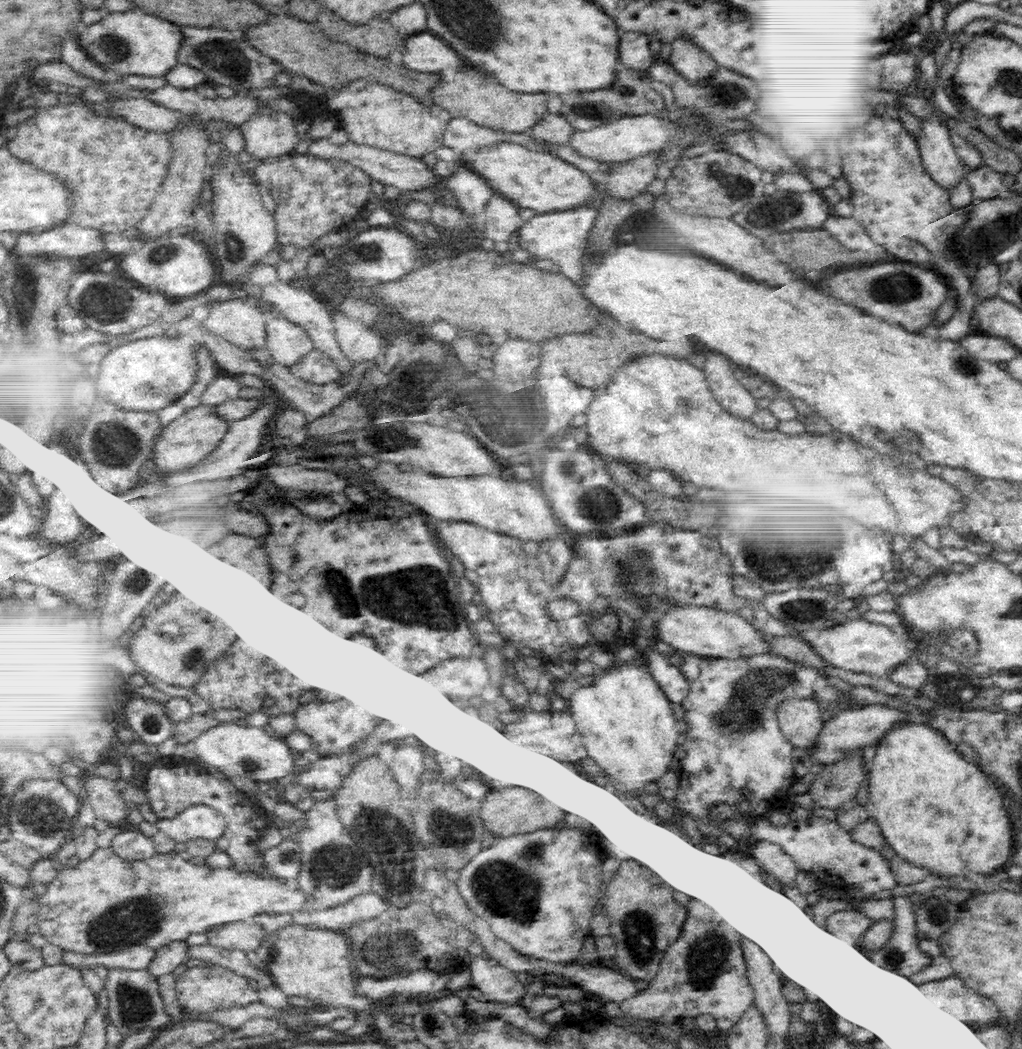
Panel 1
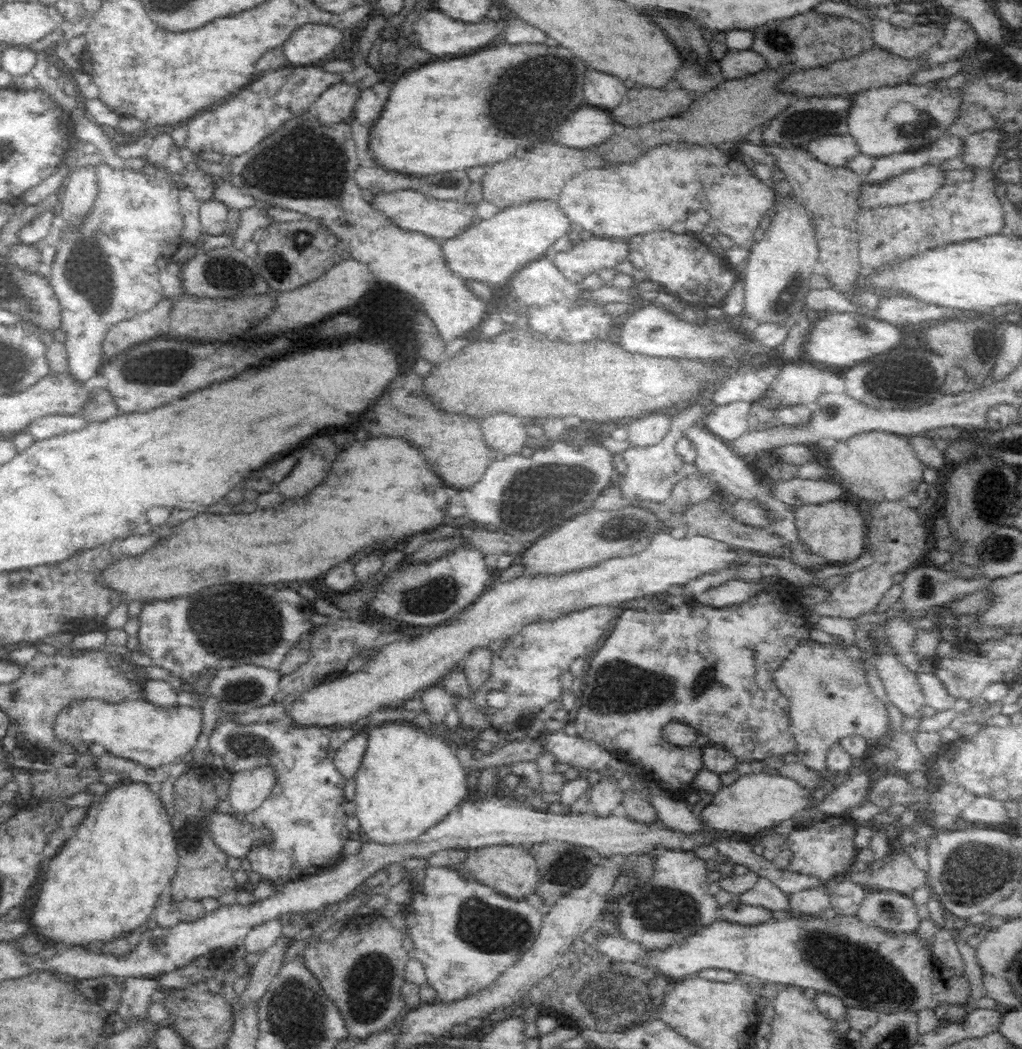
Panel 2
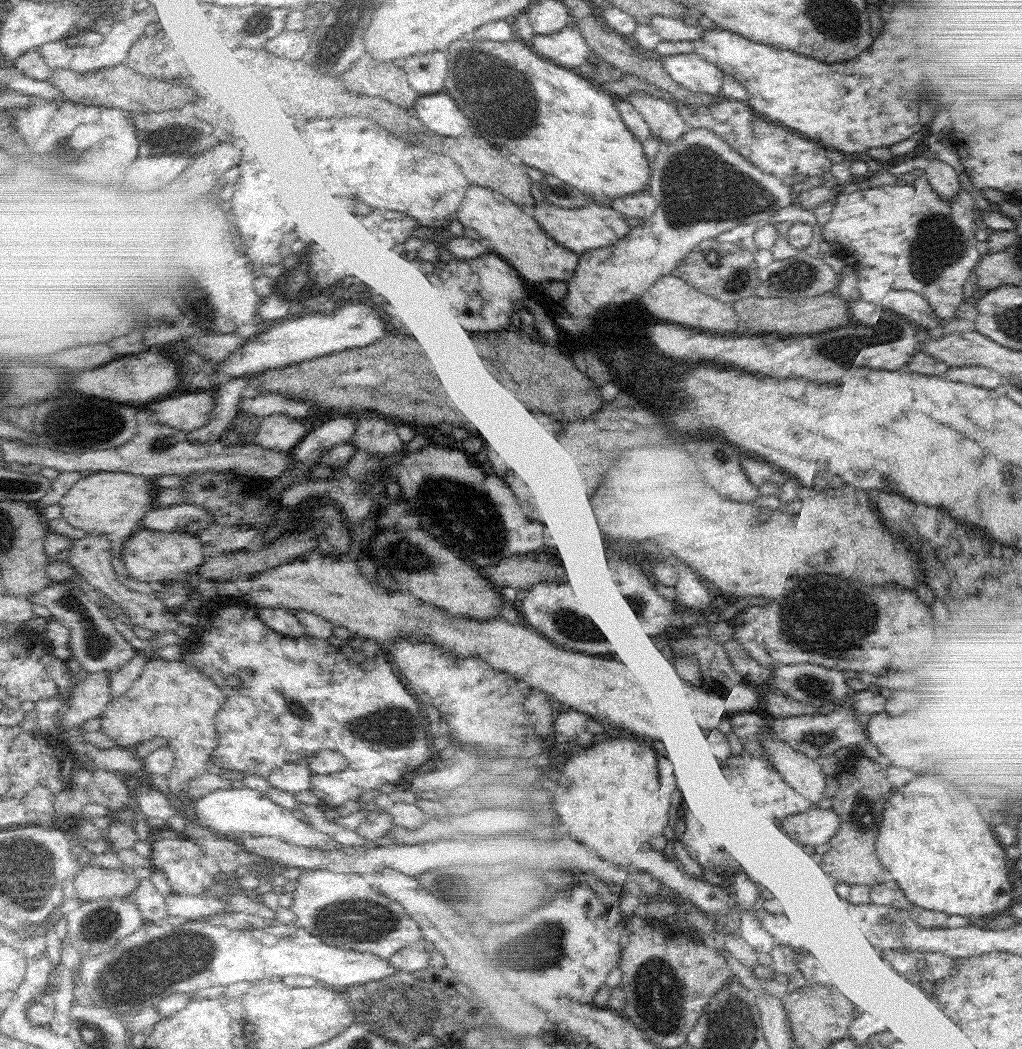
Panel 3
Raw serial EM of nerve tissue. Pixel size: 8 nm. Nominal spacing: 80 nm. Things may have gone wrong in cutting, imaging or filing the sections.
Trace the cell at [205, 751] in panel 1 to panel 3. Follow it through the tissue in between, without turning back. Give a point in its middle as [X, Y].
[248, 809]

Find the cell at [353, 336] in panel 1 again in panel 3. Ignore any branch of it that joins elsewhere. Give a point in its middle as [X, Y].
[376, 435]

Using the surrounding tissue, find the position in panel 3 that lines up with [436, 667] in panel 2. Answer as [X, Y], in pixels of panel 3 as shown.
[577, 694]

